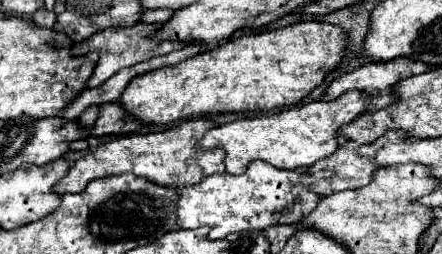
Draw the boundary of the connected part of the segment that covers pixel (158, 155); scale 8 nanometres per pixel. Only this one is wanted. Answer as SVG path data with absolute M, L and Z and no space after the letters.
M187 120L179 126L167 128L163 132L151 132L151 134L133 134L133 136L121 136L113 138L107 144L97 146L93 152L87 152L79 160L75 160L69 168L69 172L55 184L57 194L77 194L81 192L91 180L107 178L107 176L119 176L119 174L135 174L139 178L145 178L159 186L169 188L185 188L201 182L201 178L207 178L217 172L225 172L223 166L223 150L207 150L199 152L195 148L197 140L215 124L211 120Z

